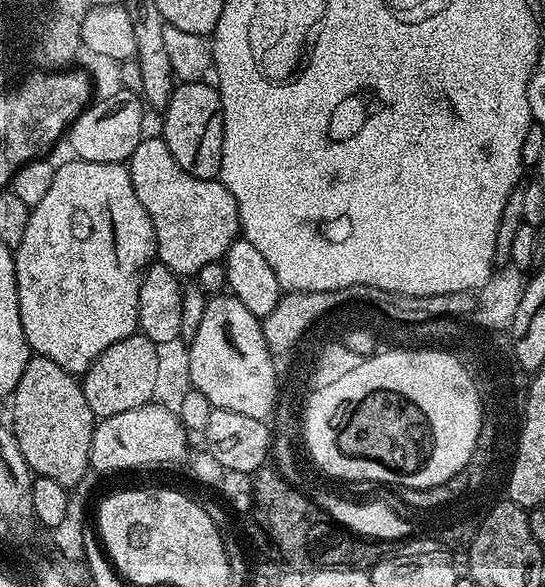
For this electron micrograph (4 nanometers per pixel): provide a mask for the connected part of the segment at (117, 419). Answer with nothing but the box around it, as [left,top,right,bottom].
[89,404,187,471]

